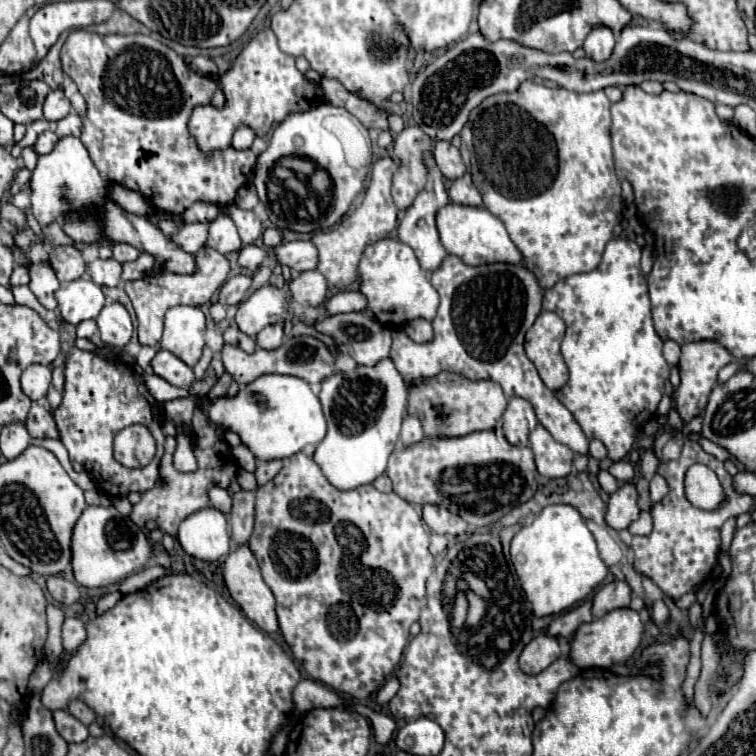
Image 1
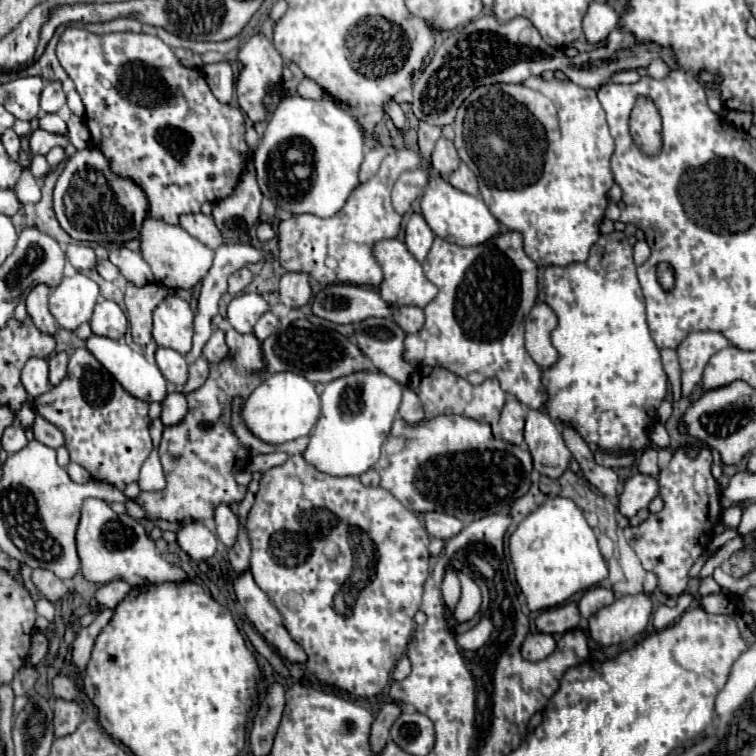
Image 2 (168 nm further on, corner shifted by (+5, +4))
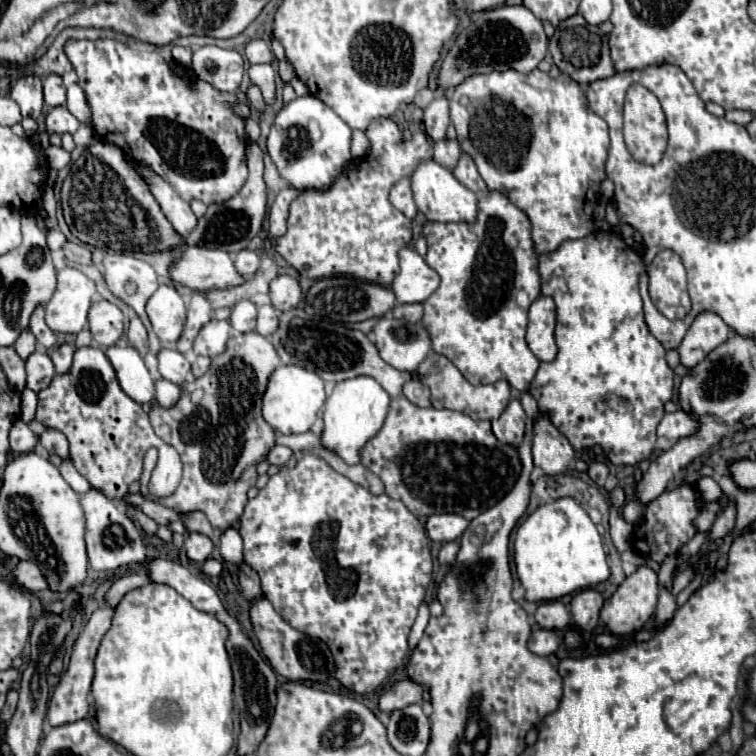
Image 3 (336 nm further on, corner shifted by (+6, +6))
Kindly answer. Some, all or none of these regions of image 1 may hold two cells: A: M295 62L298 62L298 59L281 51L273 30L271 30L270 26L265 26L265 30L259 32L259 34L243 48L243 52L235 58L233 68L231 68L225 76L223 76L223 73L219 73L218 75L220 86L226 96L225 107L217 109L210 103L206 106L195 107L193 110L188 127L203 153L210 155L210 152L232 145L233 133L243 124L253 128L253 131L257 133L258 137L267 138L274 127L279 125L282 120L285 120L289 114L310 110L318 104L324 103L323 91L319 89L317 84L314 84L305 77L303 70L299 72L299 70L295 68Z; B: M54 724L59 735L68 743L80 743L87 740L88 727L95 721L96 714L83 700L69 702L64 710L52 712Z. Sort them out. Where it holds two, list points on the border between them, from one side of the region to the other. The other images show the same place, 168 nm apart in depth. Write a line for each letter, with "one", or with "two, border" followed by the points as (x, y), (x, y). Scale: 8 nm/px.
A: one
B: two, border (65, 709), (76, 717), (87, 727)

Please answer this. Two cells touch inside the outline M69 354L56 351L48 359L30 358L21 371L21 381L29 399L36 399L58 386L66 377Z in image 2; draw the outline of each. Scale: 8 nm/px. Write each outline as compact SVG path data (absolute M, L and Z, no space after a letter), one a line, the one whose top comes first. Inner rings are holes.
M56 351L48 357L49 365L49 383L51 386L58 386L64 377L66 377L69 362L69 354Z
M30 358L21 371L21 381L29 399L36 399L53 388L49 383L48 359Z

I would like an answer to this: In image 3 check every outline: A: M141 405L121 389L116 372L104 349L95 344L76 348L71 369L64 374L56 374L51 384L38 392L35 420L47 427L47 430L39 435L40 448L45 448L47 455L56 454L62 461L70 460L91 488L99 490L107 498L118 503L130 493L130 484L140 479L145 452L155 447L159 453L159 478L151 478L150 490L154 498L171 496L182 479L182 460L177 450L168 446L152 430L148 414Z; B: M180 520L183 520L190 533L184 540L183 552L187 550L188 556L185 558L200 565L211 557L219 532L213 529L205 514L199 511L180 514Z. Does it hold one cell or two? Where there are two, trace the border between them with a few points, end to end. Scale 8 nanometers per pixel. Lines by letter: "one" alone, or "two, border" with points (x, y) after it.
A: two, border (47, 428), (57, 429), (66, 437), (70, 459)
B: two, border (189, 532), (205, 533), (215, 542)

